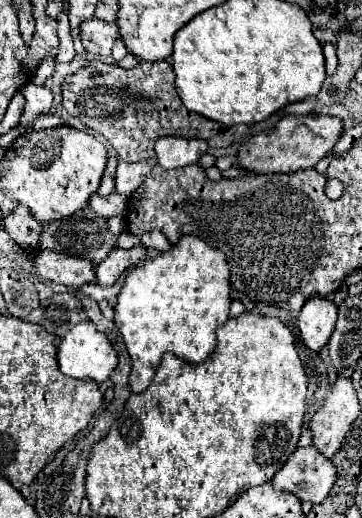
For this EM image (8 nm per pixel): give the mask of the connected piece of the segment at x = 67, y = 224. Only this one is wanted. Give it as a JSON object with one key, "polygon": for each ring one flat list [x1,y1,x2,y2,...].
{"polygon":[[88,207,76,211,74,215,70,217,64,217,64,219,58,219,58,221,52,221,52,223,46,223,44,225,44,231,40,233,40,245,44,249,50,249,50,251,60,251,64,255,76,255,76,257,84,257,84,259,90,259,94,263,100,263,112,249,120,247,120,249,128,249,128,247,136,247,140,243,140,237,134,237,132,233,122,233,118,239,114,239,108,231,108,225,106,225,106,219,100,219,94,211,90,211]]}

